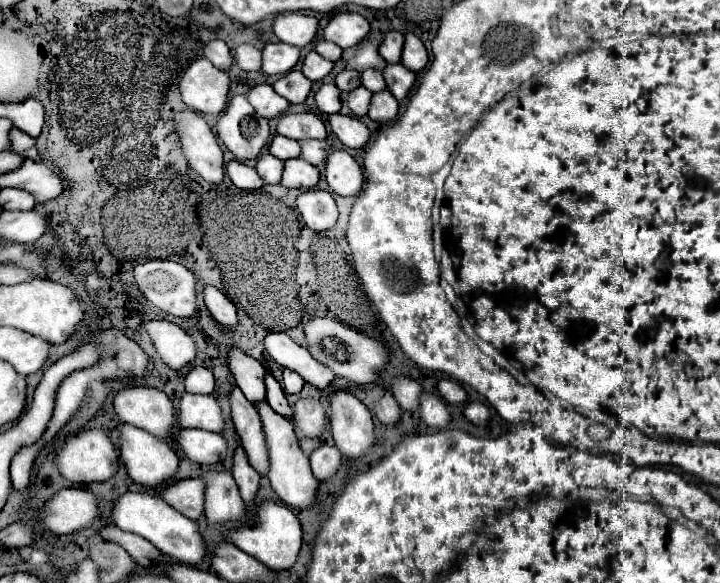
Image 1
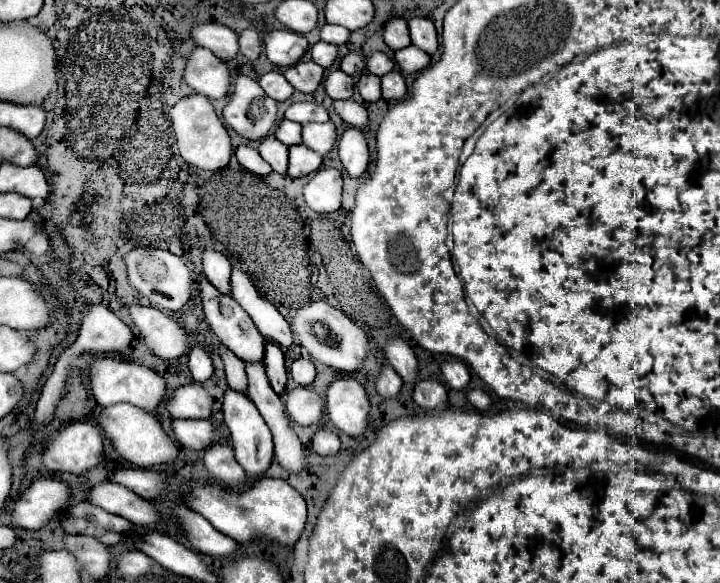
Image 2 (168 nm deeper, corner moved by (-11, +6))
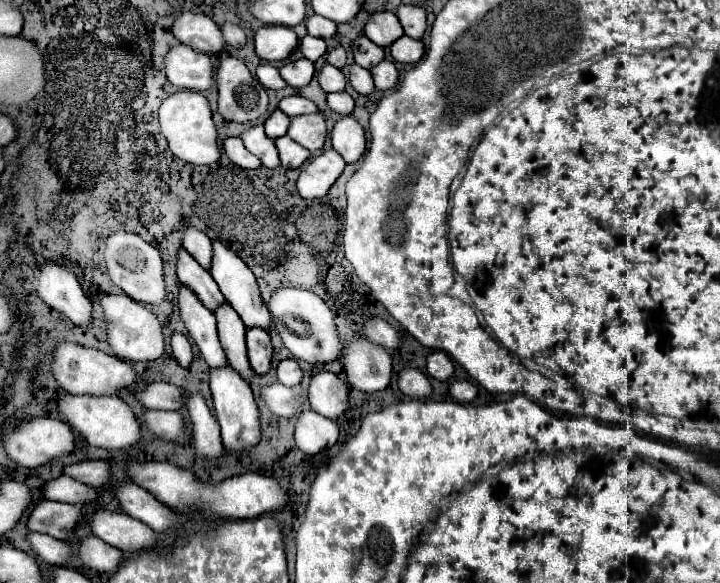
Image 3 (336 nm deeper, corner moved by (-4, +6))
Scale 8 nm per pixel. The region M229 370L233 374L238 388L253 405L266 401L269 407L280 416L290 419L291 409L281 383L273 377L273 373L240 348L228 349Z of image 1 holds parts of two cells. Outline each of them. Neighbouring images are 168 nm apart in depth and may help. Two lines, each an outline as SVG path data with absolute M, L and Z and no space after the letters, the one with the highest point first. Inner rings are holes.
M240 348L228 349L229 370L233 374L238 388L253 405L259 401L266 401L264 376L266 367Z
M266 371L264 384L266 402L269 403L269 407L280 416L285 416L285 418L290 419L292 407L289 406L286 393L283 391L281 383L273 377L271 371Z

